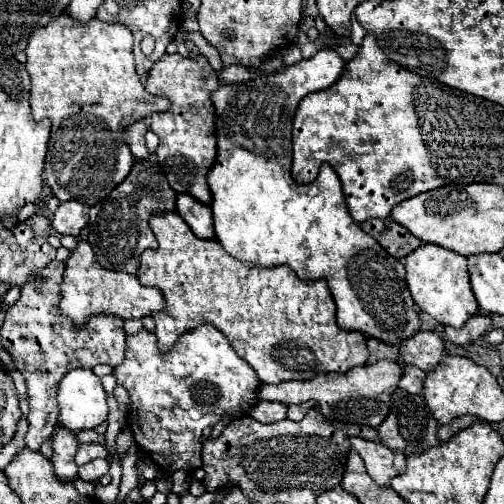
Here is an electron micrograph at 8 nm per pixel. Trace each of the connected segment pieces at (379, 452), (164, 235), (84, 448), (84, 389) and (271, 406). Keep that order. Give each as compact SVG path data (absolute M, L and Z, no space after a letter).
M351 437L351 447L363 459L369 477L381 487L391 487L391 479L405 471L405 455L399 451L391 451L383 443Z
M179 213L153 215L151 231L159 241L159 249L147 249L141 255L137 279L141 285L157 287L165 297L165 309L153 313L161 353L167 353L183 333L209 323L227 337L231 347L267 385L293 379L309 381L317 373L343 375L367 363L365 337L337 327L335 301L323 279L303 281L285 265L249 269L225 253L217 241L195 237Z
M81 443L79 445L79 451L75 455L75 463L77 465L85 465L85 463L89 463L89 461L93 461L97 457L105 457L105 455L107 455L105 447L93 445L93 443Z
M73 369L59 383L59 425L73 433L95 429L107 419L107 393L91 369Z
M261 401L249 409L249 415L261 423L277 423L287 417L287 405L281 405L279 401Z

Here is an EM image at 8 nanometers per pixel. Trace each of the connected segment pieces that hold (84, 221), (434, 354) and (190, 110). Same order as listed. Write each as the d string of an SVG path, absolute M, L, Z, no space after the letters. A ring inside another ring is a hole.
M65 201L55 211L51 225L61 235L77 237L89 225L89 207L77 201Z
M419 331L401 345L399 353L407 365L415 365L425 373L431 373L447 357L443 339L433 331Z
M165 55L159 59L153 69L149 71L149 77L145 82L145 89L153 95L165 95L171 103L171 111L157 113L149 119L149 127L159 137L159 147L155 151L157 161L161 169L165 169L165 177L175 193L185 193L195 197L199 203L209 205L211 193L209 185L205 181L209 169L213 167L213 161L217 157L217 139L213 137L213 101L211 93L217 89L219 79L217 73L211 69L209 61L201 55L197 59L175 55ZM163 85L175 85L175 89L167 89Z

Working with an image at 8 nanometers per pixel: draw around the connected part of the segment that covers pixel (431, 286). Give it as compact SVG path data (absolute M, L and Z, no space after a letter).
M427 243L413 251L409 257L405 257L403 263L407 269L407 285L415 303L441 325L451 325L459 329L465 325L469 317L473 317L479 311L479 305L469 285L467 257L447 251L439 245Z

